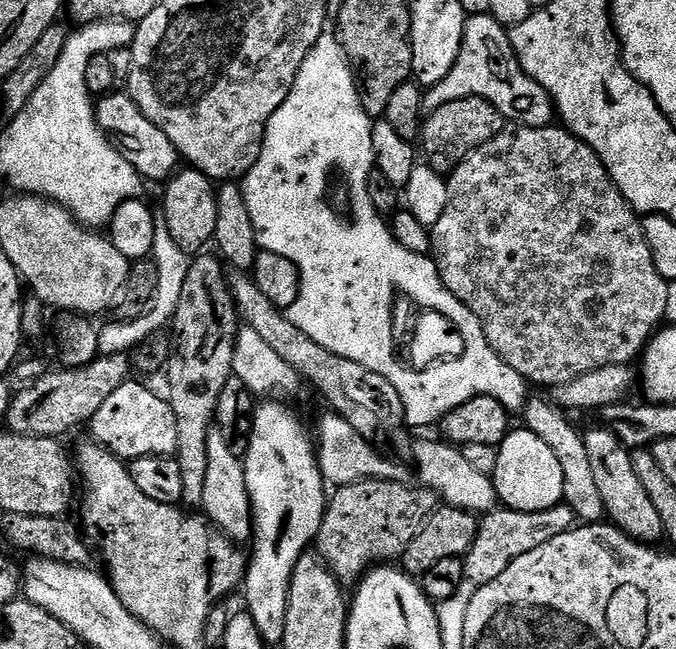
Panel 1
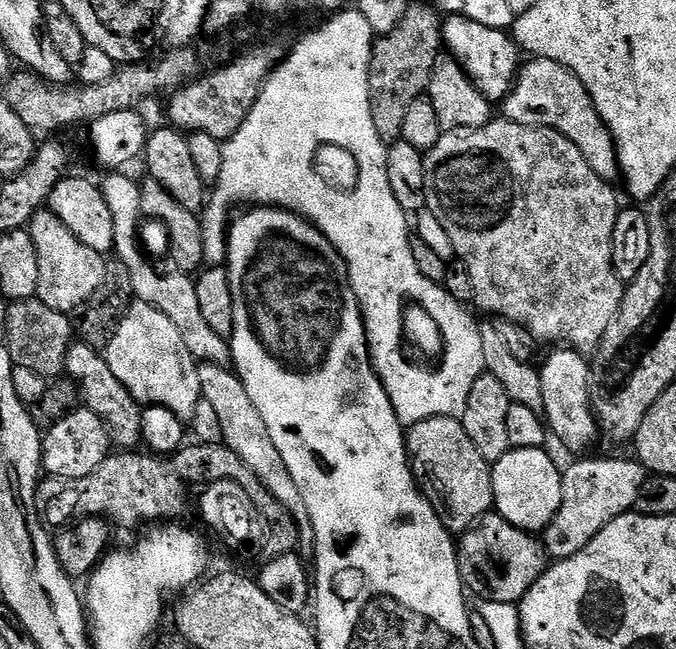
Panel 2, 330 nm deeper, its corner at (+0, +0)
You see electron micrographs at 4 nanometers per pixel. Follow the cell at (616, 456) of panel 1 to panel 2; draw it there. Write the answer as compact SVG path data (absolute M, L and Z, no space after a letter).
M567 346L557 347L544 364L539 365L542 378L542 413L553 437L556 436L568 448L588 448L598 437L598 421L592 411L590 391L590 364L579 351Z

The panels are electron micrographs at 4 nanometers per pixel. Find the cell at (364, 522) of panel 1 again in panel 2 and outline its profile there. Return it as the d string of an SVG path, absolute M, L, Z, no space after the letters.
M457 417L426 418L407 429L406 439L412 475L449 532L463 534L487 512L493 511L492 465L478 454L478 446L470 442L470 434L466 434Z

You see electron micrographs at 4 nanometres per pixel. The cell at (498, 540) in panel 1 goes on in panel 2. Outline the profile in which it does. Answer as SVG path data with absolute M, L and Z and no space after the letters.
M576 460L562 472L562 506L542 533L547 555L565 560L585 548L614 518L633 511L646 478L639 460Z

